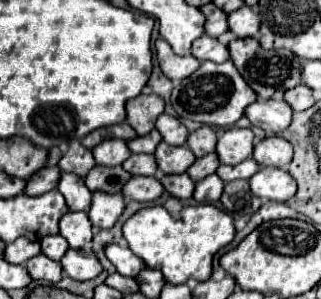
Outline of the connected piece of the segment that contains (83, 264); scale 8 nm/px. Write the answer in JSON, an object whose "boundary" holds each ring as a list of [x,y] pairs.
{"boundary":[[[68,249],[64,253],[64,257],[60,259],[60,265],[62,265],[64,273],[76,281],[94,279],[102,271],[100,261],[88,249]]]}

